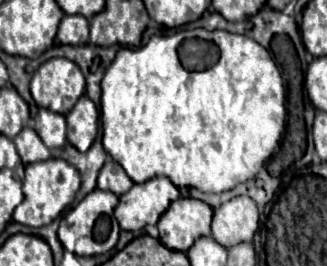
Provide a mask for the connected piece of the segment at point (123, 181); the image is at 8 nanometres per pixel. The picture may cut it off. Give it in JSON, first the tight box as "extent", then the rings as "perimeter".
{"extent":[98,156,134,196],"perimeter":[[[108,156],[108,160],[104,162],[104,168],[98,174],[98,188],[100,190],[110,190],[110,192],[120,196],[120,194],[128,192],[132,188],[132,184],[134,182],[128,178],[124,168]]]}

